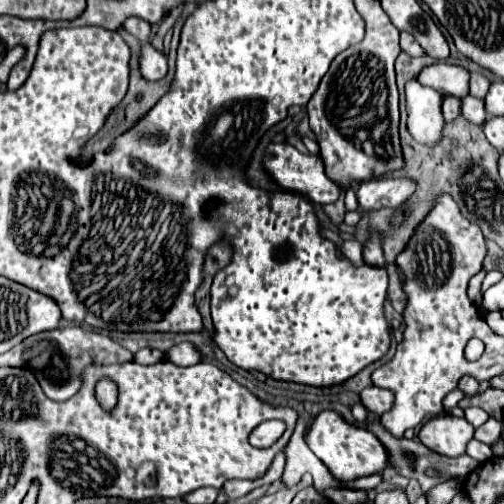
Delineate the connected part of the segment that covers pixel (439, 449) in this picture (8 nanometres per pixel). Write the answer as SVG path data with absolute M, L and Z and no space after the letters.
M439 415L423 423L417 437L431 451L447 457L457 457L465 453L467 443L473 439L473 427L463 417Z

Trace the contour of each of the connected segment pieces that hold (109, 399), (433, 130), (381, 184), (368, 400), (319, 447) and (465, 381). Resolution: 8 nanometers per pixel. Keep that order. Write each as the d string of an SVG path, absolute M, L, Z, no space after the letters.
M109 377L99 379L95 387L95 397L105 411L111 411L117 405L117 383Z
M417 79L405 83L407 95L407 129L419 143L433 145L441 139L443 115L441 115L441 99L443 95L435 89L421 85Z
M383 177L383 179L373 179L371 183L361 183L357 189L359 211L369 213L369 211L377 211L383 207L395 209L413 191L415 191L415 183L411 179Z
M365 387L361 391L361 403L373 411L375 415L383 415L393 407L393 391L389 389L381 389L381 387Z
M323 411L315 419L315 423L313 423L311 431L307 433L305 441L311 447L311 451L327 465L327 469L339 481L351 481L351 479L357 479L357 477L373 475L373 473L379 473L387 467L387 457L389 455L385 455L385 447L381 447L381 443L377 443L375 435L365 431L363 427L347 423L335 411Z
M463 375L463 377L459 379L459 389L461 389L463 393L467 393L467 395L475 395L477 389L479 389L479 381L477 381L475 377L471 377L471 375Z

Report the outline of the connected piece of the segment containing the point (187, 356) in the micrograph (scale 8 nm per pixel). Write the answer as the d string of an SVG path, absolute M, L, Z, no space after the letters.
M179 343L179 345L173 345L173 347L167 351L167 357L169 357L169 361L173 361L175 365L189 367L189 365L201 363L203 353L201 353L193 343Z

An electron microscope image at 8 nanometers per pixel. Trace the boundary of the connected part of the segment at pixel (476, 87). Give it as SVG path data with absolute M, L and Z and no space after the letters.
M471 73L471 89L469 89L469 93L473 95L473 97L485 97L485 91L489 89L489 79L483 75L483 73Z

